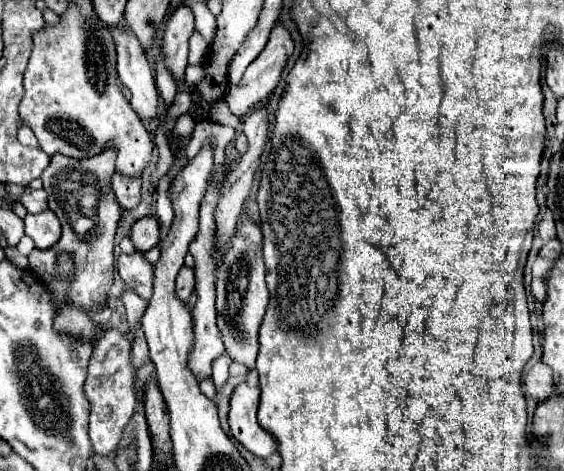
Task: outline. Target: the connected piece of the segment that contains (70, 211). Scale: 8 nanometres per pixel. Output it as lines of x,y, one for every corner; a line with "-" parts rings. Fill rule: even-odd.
113,148
103,150
91,158
69,158
63,154
51,156
51,164
43,170
41,180
47,192
49,210
53,210
61,222
63,236
51,250
33,250
29,254
29,268
47,280
45,286
59,304
59,316
55,318
55,328
59,332
85,338
95,342
95,324
89,320
87,310
103,310
107,304
107,290
113,284
113,242
117,222
121,218
121,208
111,190
111,176
115,172
117,152
-
61,252
69,252
75,262
75,274
71,280
57,278
55,262
-
49,254
49,258
47,258
-
47,274
47,276
45,276

